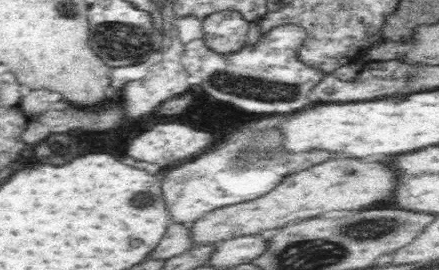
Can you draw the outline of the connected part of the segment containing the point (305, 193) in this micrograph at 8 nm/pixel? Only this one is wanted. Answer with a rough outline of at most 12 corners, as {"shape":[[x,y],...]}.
{"shape":[[323,161],[204,213],[192,248],[267,235],[391,193],[381,163]]}

